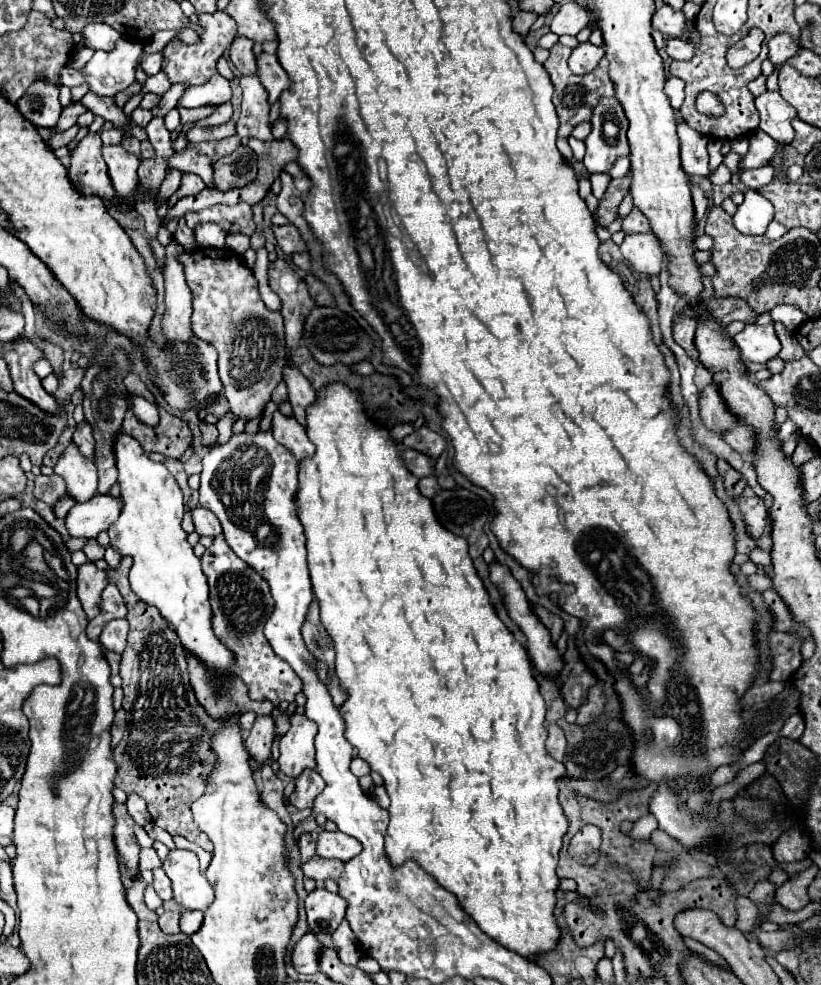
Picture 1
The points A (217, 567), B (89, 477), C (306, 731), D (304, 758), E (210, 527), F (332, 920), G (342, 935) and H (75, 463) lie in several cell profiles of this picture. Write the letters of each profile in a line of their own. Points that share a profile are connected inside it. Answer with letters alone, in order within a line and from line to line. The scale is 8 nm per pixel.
A
B H
C D
E
F
G

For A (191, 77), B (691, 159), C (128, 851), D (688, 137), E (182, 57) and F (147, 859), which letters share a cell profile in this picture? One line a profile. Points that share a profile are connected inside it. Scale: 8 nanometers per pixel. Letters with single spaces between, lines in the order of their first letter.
A E
B D
C
F

